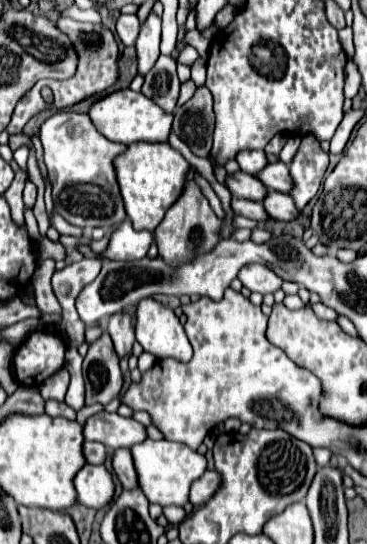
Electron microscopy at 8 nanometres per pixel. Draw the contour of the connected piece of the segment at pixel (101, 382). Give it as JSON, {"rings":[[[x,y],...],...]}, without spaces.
{"rings":[[[104,331],[96,341],[88,345],[88,353],[82,365],[86,383],[86,405],[108,405],[114,397],[118,397],[122,389],[122,371],[118,363],[120,357],[114,351],[110,335]]]}

